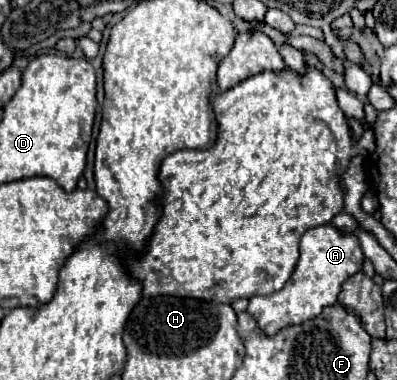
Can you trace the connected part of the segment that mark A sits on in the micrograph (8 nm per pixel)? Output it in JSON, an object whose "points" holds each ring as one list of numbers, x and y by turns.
{"points":[[330,224,310,228,300,238,300,258,286,286,268,296,252,296,248,304,248,314,268,336,274,336,288,324,312,320,320,314,322,308,332,306,336,302,342,282,362,270,362,262,364,254,354,234,344,234]]}

